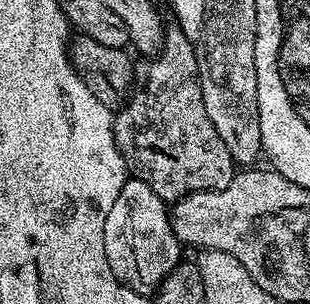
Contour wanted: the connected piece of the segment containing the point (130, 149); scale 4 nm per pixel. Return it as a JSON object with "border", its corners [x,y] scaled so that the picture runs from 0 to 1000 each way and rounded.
{"border":[[[548,89],[513,181],[471,194],[481,197],[471,211],[439,214],[426,303],[397,355],[419,408],[394,421],[387,411],[384,447],[397,464],[397,510],[413,563],[439,589],[474,599],[474,612],[487,612],[487,625],[500,625],[500,638],[513,638],[513,651],[535,664],[577,661],[619,632],[719,625],[758,576],[745,493],[732,493],[719,454],[706,454],[694,414],[681,414],[681,388],[668,388],[668,349],[655,349],[648,253],[635,247],[639,194],[642,171],[626,135],[606,132],[581,92]]]}

